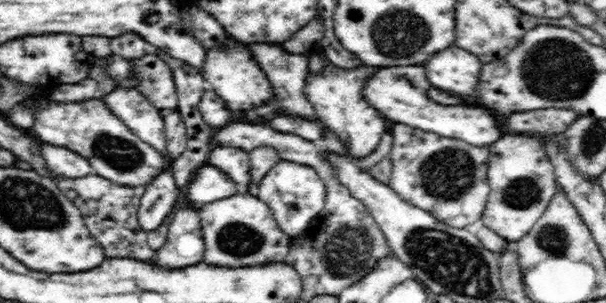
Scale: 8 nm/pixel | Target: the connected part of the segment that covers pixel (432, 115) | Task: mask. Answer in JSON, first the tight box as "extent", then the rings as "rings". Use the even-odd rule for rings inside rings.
{"extent":[364,66,502,146],"rings":[[[422,66],[378,67],[372,82],[364,86],[368,102],[380,110],[380,115],[390,122],[404,122],[406,126],[416,126],[420,130],[436,132],[446,138],[460,138],[474,146],[488,146],[502,138],[502,120],[496,118],[490,110],[468,108],[468,106],[442,106],[428,98],[428,80]]]}

